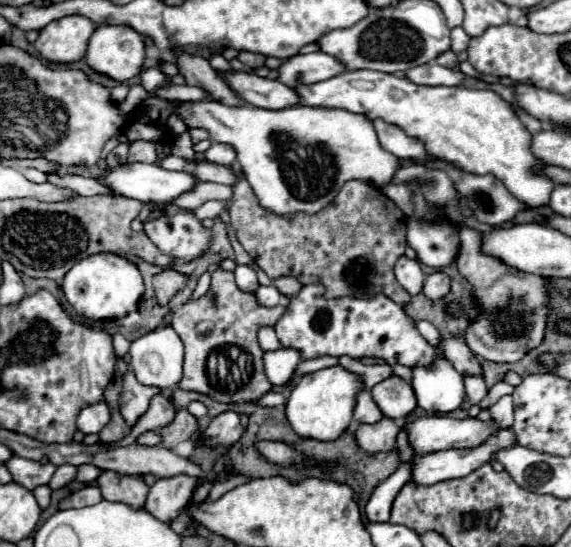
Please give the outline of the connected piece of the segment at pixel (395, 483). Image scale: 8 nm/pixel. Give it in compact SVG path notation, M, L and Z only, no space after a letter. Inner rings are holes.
M413 461L401 463L399 469L373 491L373 495L365 507L365 515L369 521L375 521L375 523L389 521L389 511L391 511L393 499L397 497L399 489L411 479L411 467L413 467Z

